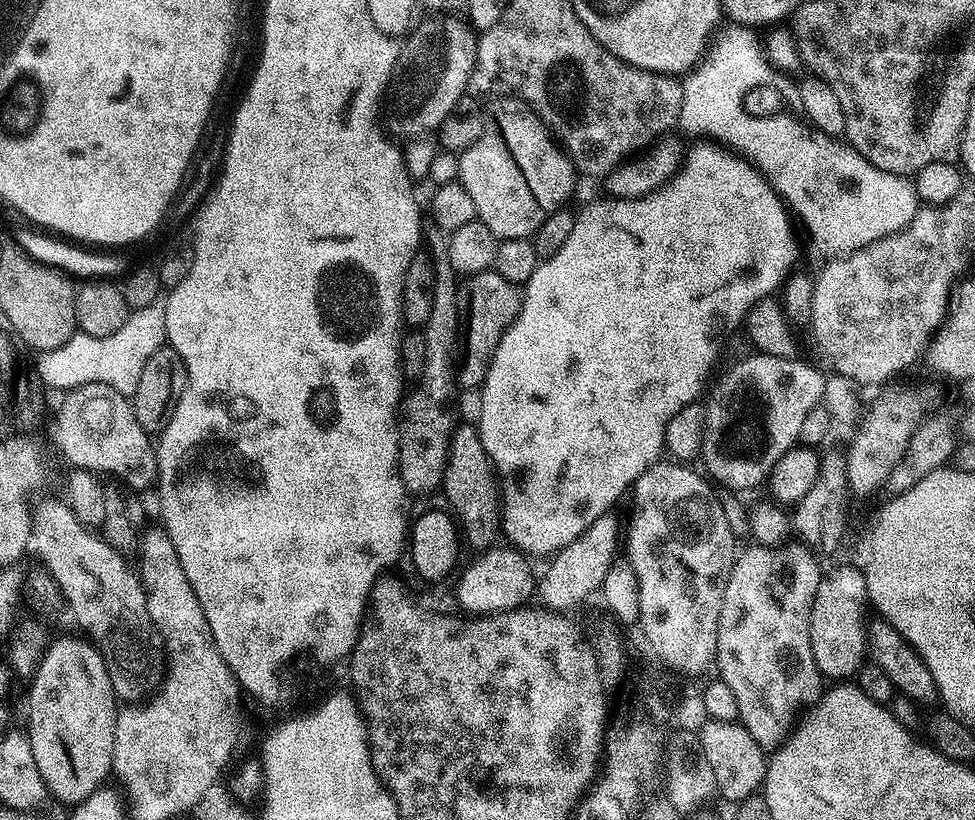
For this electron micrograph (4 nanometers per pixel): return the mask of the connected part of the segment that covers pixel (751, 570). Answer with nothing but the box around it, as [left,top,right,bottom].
[714,542,824,754]

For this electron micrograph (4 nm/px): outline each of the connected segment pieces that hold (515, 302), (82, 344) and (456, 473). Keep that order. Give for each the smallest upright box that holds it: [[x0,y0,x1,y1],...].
[[458,270,522,390],[43,303,166,398],[442,423,502,550]]

